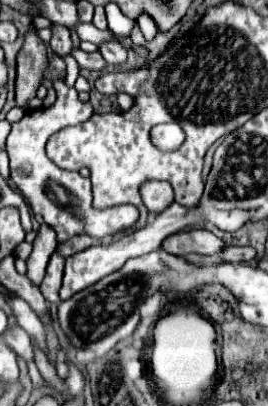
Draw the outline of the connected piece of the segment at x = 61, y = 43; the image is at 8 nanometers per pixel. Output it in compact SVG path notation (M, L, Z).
M53 24L53 38L51 38L49 46L51 46L51 50L53 50L59 58L69 56L69 54L71 54L71 48L73 48L71 38L69 38L69 30L63 28L63 26L55 26L55 24Z

